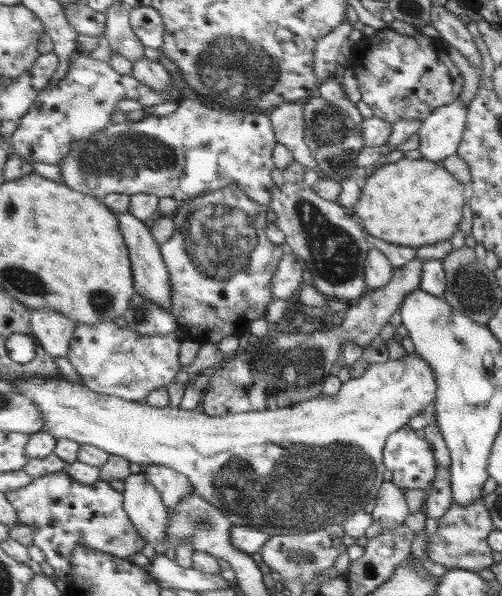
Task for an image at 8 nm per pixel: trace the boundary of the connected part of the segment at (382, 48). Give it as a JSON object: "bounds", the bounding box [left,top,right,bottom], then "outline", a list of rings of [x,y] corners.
{"bounds":[346,27,463,124],"outline":[[[384,27],[365,39],[367,40],[365,53],[360,57],[355,56],[355,52],[350,47],[350,54],[346,60],[358,81],[361,99],[371,108],[376,117],[391,124],[402,120],[421,121],[436,108],[458,99],[460,90],[463,88],[463,77],[444,51],[446,43],[443,40],[438,37],[429,38],[420,32],[414,35],[401,35],[389,27]]]}

